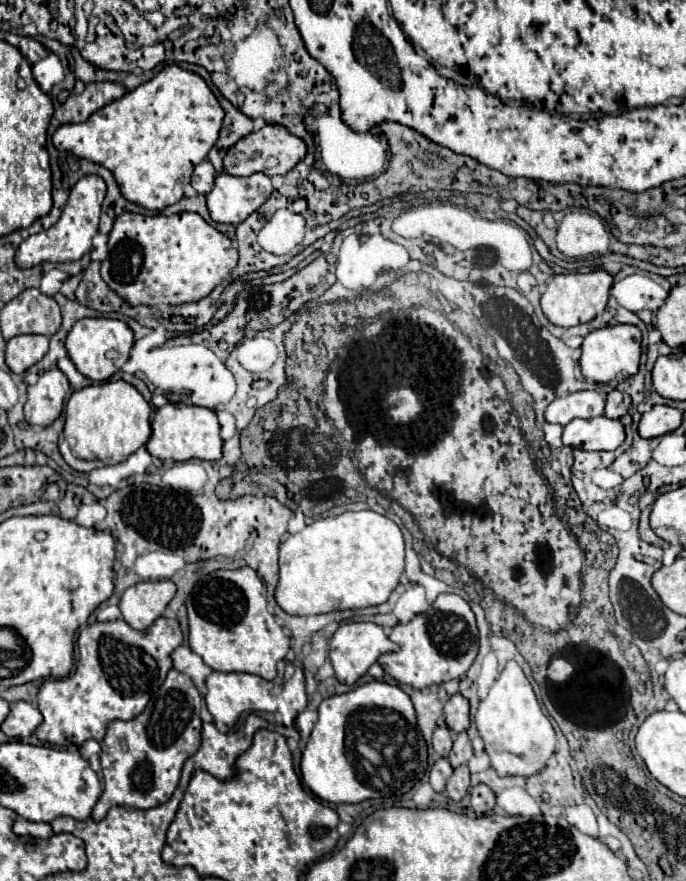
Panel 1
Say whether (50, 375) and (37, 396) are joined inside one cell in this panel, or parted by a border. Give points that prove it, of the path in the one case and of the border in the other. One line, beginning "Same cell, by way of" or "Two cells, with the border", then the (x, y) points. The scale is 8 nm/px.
Same cell, by way of (39, 388)

